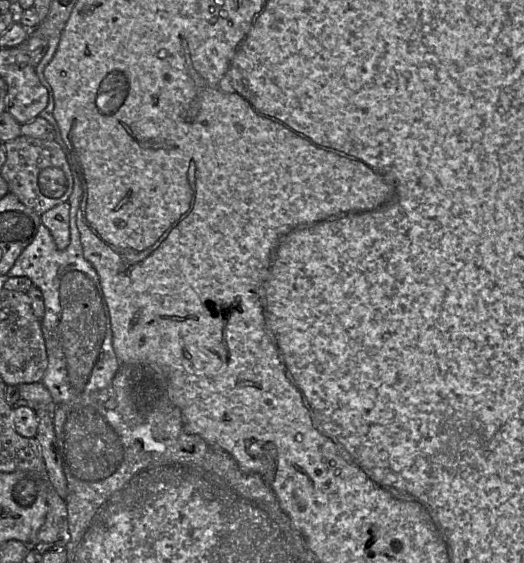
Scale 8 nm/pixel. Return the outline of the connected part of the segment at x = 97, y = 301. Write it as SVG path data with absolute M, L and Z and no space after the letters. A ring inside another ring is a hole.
M68 202L70 204L70 243L68 247L64 250L60 250L57 248L54 238L52 237L52 234L47 229L45 225L42 223L38 227L37 233L35 235L35 238L33 241L23 250L23 252L20 254L20 256L17 258L16 262L14 263L13 267L10 269L10 271L7 273L6 277L27 277L29 278L33 285L40 289L42 292L43 298L44 298L44 305L45 305L45 314L43 319L41 320L42 323L42 333L45 341L46 351L47 351L47 359L48 359L48 366L45 371L45 374L41 380L41 384L49 391L51 394L51 397L53 399L53 402L55 404L74 404L75 402L79 401L83 397L87 397L91 393L95 391L99 391L102 389L105 389L109 387L120 367L120 362L116 356L116 353L113 348L113 333L111 328L111 321L110 321L110 314L109 309L101 288L99 276L94 269L94 267L89 263L83 255L83 247L81 243L80 238L80 232L77 228L77 225L75 225L75 217L72 217L72 203Z

